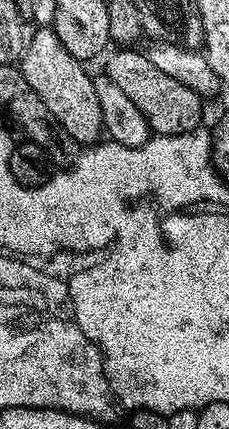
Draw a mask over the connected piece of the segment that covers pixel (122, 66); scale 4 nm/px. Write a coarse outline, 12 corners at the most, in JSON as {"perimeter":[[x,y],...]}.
{"perimeter":[[117,50],[103,72],[150,129],[202,127],[203,98],[144,51]]}

